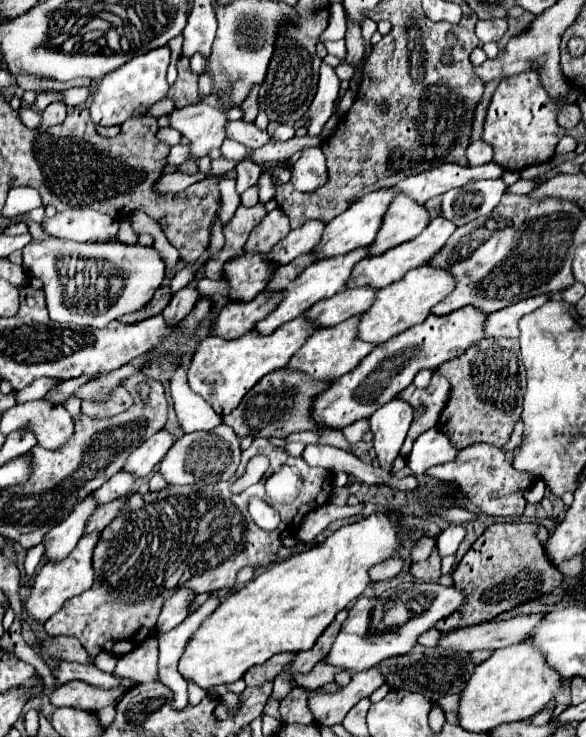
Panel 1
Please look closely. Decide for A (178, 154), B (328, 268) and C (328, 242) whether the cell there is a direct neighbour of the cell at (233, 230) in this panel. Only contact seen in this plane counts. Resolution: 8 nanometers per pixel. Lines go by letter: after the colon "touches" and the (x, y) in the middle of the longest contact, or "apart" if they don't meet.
A: apart
B: apart
C: apart

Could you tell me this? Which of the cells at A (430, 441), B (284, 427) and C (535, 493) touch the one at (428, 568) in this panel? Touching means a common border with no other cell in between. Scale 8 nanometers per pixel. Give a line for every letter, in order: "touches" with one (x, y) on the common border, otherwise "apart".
A: apart
B: apart
C: apart

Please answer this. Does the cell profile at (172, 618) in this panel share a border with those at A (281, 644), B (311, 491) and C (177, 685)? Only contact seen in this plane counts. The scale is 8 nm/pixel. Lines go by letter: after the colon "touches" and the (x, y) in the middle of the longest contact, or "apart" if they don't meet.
A: apart
B: touches (174, 593)
C: touches (174, 627)

